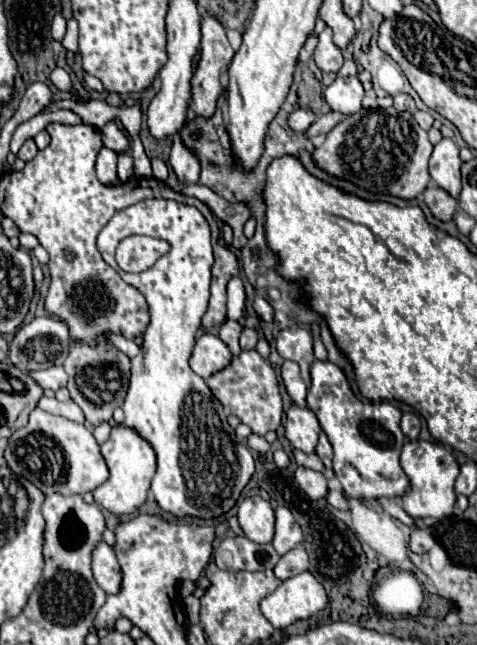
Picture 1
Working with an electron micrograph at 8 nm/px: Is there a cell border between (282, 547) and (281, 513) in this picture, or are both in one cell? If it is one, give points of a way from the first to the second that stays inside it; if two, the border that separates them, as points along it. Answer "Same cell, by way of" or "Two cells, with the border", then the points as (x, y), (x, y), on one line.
Same cell, by way of (284, 530)

